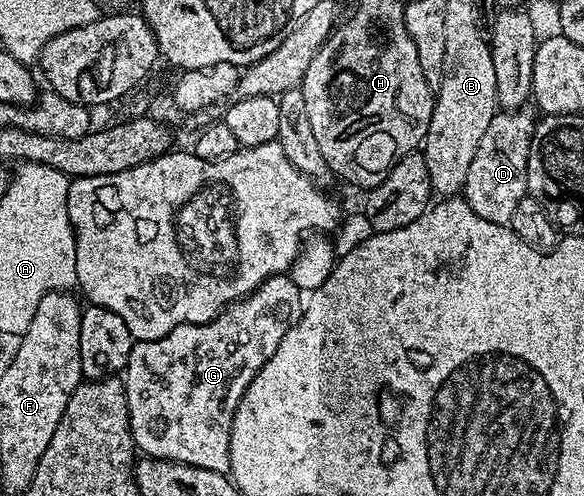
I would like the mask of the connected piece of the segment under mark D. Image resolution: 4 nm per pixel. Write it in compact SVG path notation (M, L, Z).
M528 107L497 111L494 119L490 119L490 127L486 127L486 135L482 135L478 151L474 151L474 163L470 163L470 171L466 171L462 190L464 201L470 203L482 219L508 225L510 215L514 215L514 207L518 207L528 193L528 156L537 120L537 114Z

